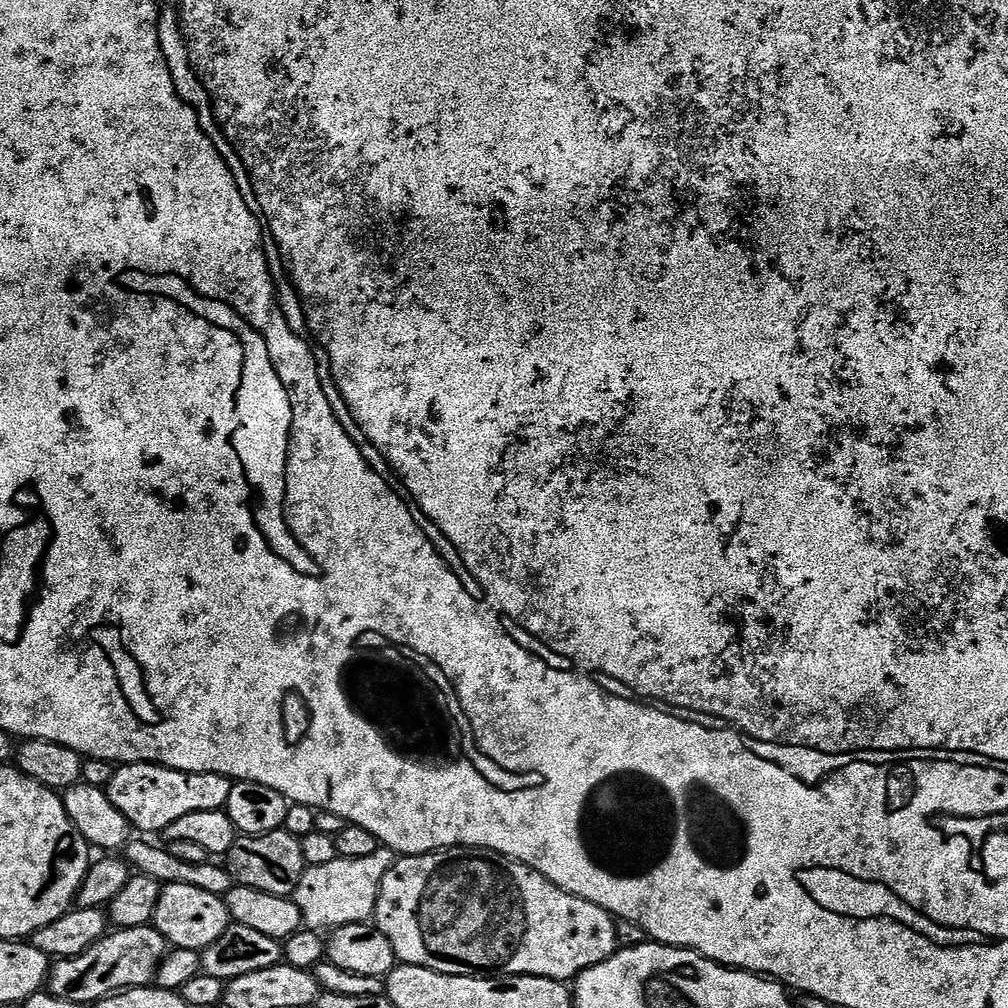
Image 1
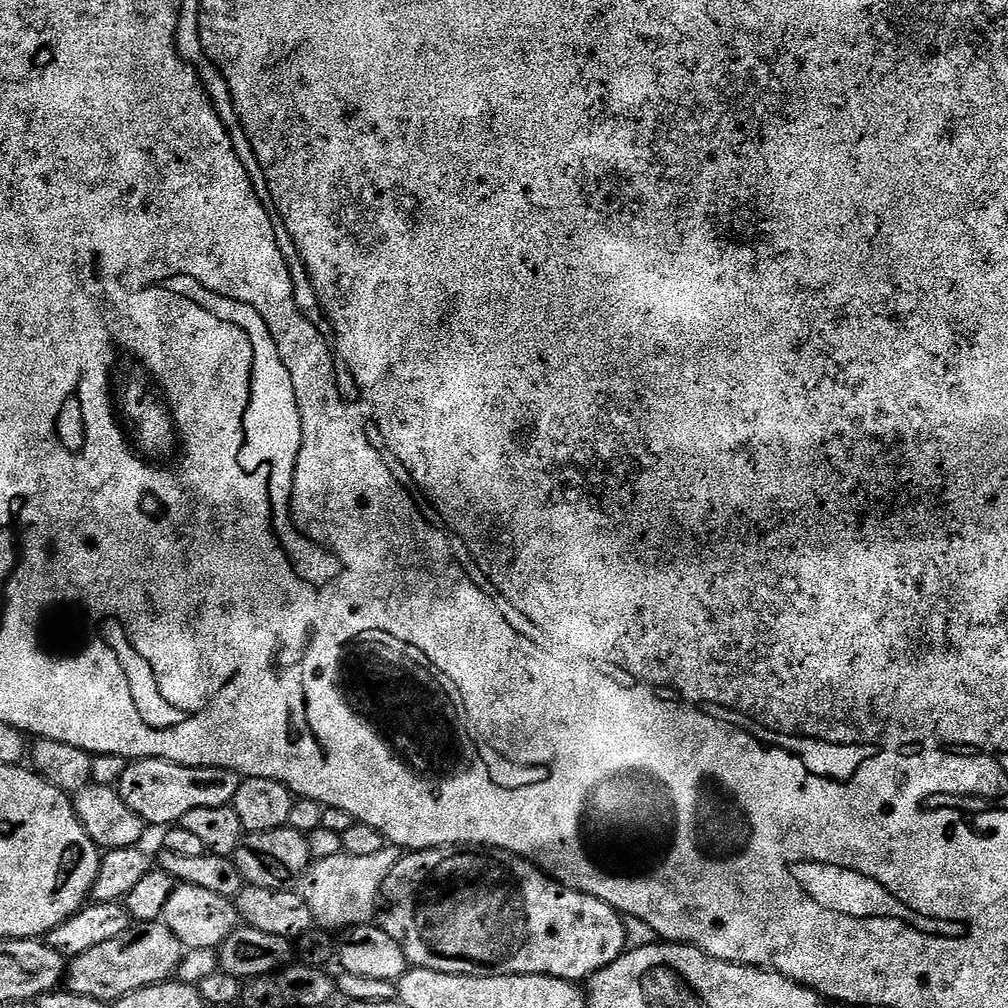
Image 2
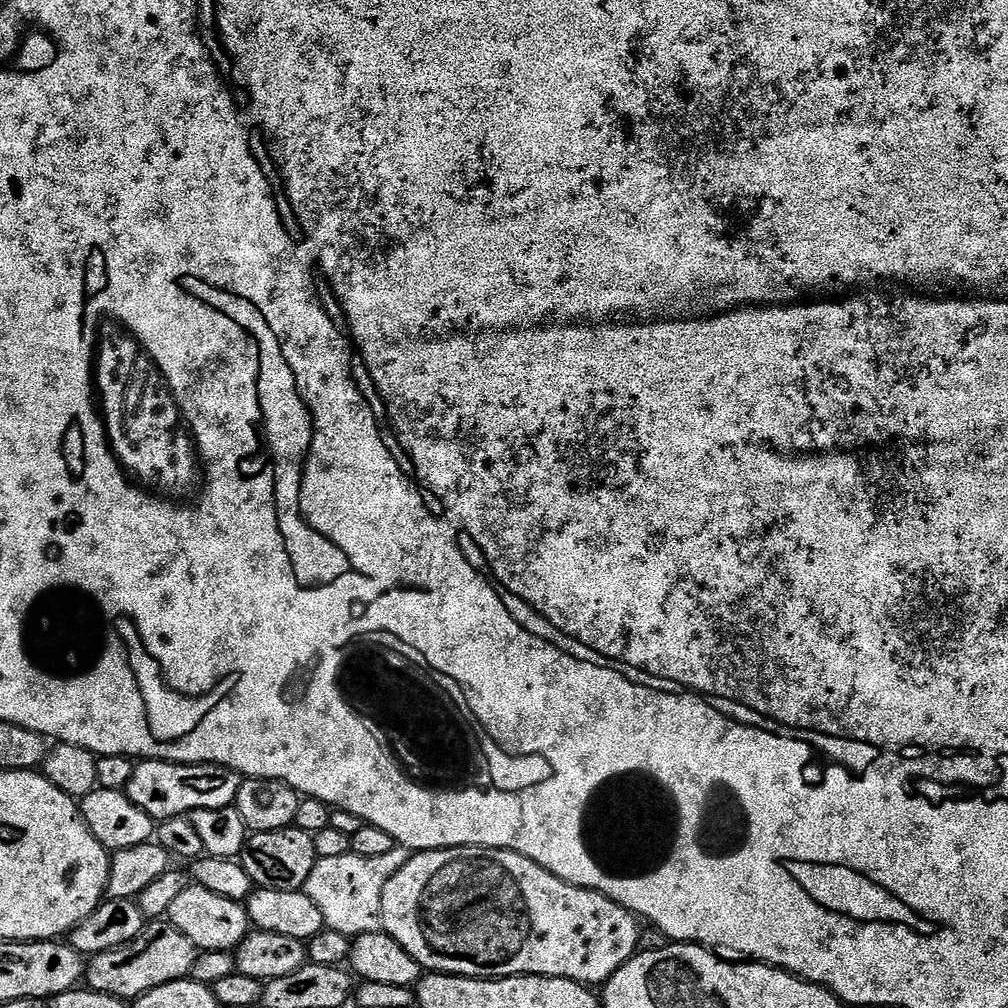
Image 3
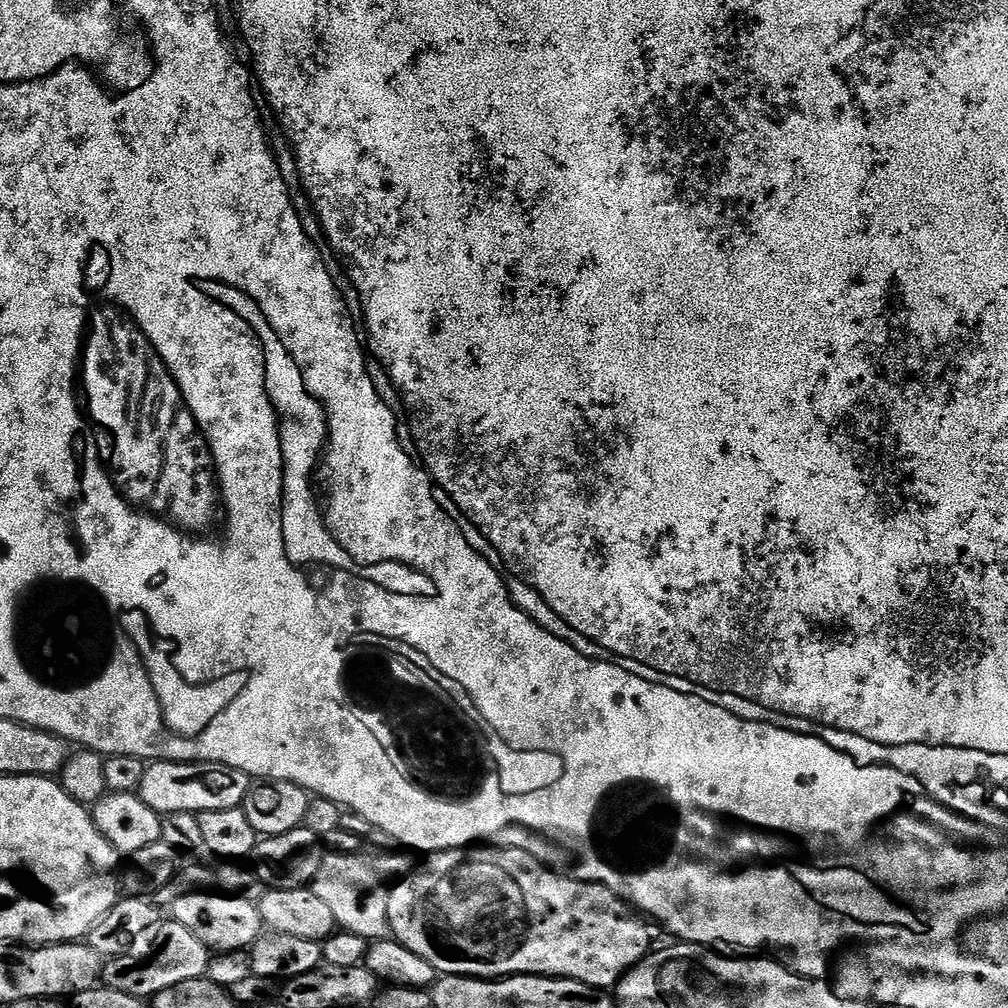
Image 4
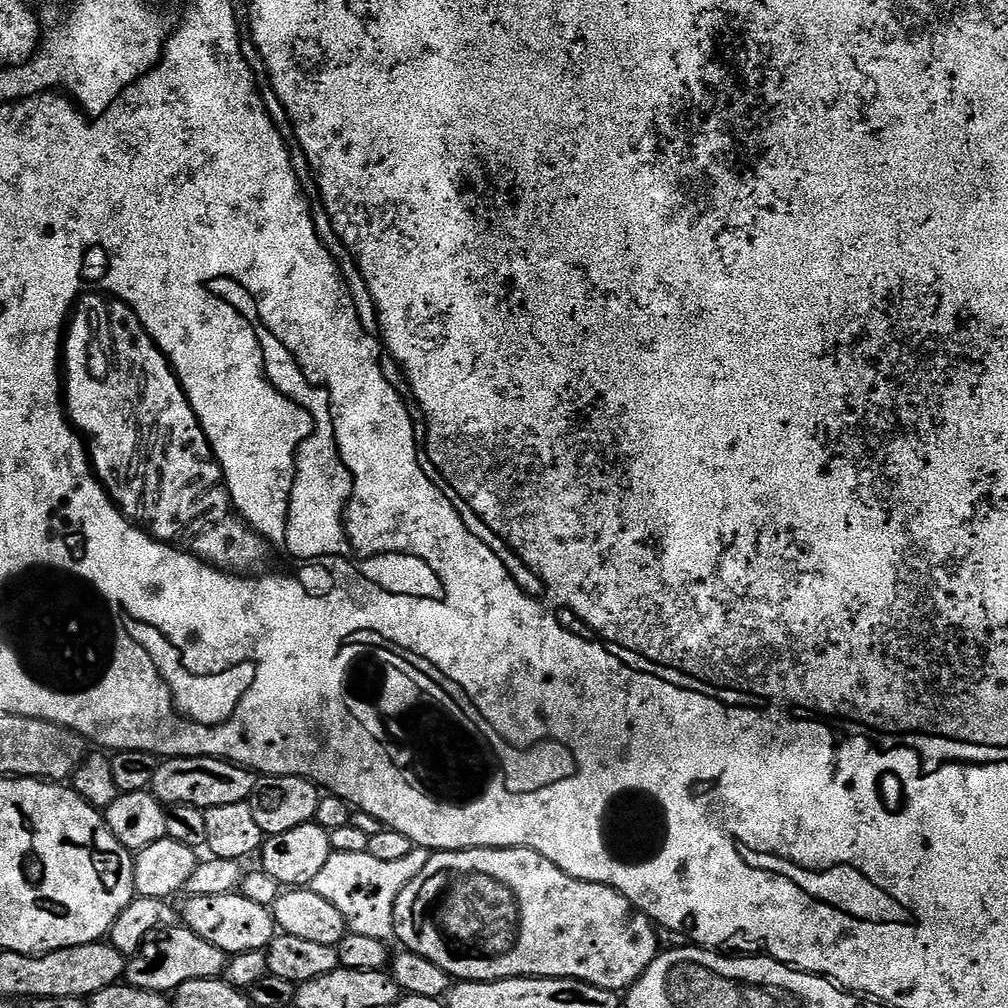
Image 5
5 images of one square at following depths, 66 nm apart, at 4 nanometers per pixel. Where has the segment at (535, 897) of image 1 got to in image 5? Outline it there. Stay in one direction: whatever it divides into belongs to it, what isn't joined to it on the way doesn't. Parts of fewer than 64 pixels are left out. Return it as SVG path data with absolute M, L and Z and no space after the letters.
M467 848L461 852L433 851L430 862L422 866L422 874L418 874L418 878L414 878L414 882L410 882L406 890L402 890L402 894L398 894L398 902L394 906L394 930L396 931L395 939L401 940L407 951L418 954L422 958L430 958L434 966L442 966L442 970L446 970L449 976L460 982L469 980L491 982L513 978L582 980L586 984L593 984L617 994L631 988L635 980L644 973L646 966L654 962L660 948L657 925L639 908L633 908L625 896L605 884L595 884L574 878L558 866L554 866L550 858L542 858L542 854L529 848Z

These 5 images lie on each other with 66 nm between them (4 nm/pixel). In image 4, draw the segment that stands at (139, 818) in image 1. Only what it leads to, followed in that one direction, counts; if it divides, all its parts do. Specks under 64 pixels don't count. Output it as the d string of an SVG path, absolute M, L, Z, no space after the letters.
M157 760L148 764L138 795L142 802L146 802L146 806L150 806L150 810L161 814L165 812L199 814L206 810L230 810L241 807L253 782L253 777L247 776L234 766Z

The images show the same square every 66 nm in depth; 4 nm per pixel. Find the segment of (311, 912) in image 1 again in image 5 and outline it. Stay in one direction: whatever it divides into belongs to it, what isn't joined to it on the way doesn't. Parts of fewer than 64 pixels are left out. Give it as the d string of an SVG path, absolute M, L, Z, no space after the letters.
M415 846L410 850L410 854L406 854L406 858L398 858L395 862L382 862L378 858L374 858L369 852L342 854L332 851L330 858L326 858L326 866L322 866L322 870L318 870L318 874L312 879L310 887L314 894L326 898L326 902L332 903L342 914L342 918L346 918L349 932L388 942L396 934L394 930L394 906L398 902L398 894L402 894L402 890L406 890L406 886L410 882L414 882L414 878L418 878L418 874L422 874L422 866L426 866L426 862L430 862L431 857L432 852L429 849Z

